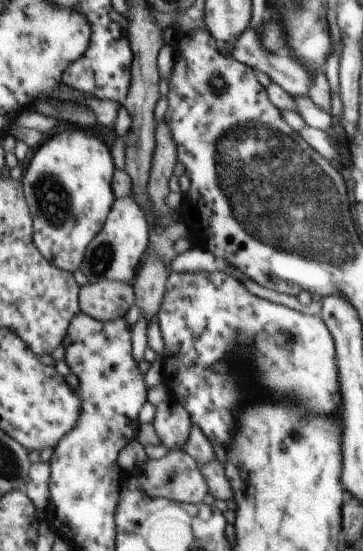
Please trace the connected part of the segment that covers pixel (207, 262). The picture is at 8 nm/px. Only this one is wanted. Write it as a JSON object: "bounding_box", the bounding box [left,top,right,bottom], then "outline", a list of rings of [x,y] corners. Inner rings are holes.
{"bounding_box":[169,246,237,278],"outline":[[[201,246],[191,248],[183,254],[177,254],[169,263],[170,272],[190,273],[221,271],[233,278],[237,277],[237,268],[231,266],[225,258],[213,256]]]}

